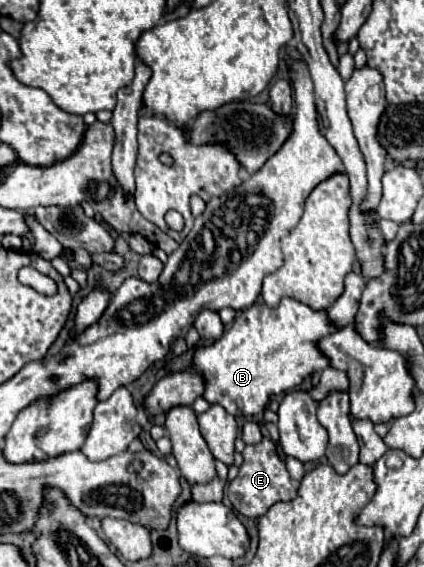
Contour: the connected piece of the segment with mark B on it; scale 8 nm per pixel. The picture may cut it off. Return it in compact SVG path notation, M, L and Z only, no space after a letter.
M284 297L278 309L270 309L264 303L252 305L236 315L232 327L224 331L224 335L218 341L196 349L192 357L192 371L204 379L202 397L208 403L220 403L232 415L258 415L266 409L270 397L282 395L298 387L308 375L328 367L328 359L320 353L318 341L334 331L336 327L328 323L326 311L312 311L304 303L290 297Z

